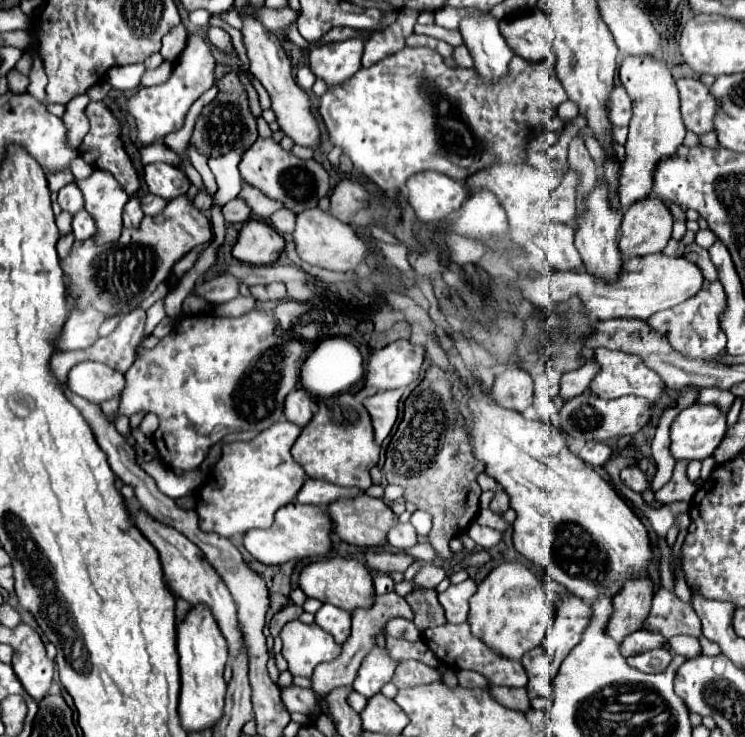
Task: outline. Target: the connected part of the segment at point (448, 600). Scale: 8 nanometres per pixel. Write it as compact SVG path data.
M466 580L460 584L452 584L446 592L438 594L438 600L442 604L442 608L446 610L446 618L450 624L462 624L468 620L468 600L470 596L476 592L476 584L474 580Z

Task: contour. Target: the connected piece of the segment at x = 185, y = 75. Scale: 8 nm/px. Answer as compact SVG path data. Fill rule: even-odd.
M192 32L188 36L186 48L174 62L174 70L170 78L164 84L152 86L152 88L138 88L126 102L126 112L132 116L136 126L136 142L148 146L158 140L162 140L166 134L176 132L184 124L184 116L188 108L194 104L194 100L206 92L214 84L214 66L212 64L212 52L210 42L200 36L198 32Z

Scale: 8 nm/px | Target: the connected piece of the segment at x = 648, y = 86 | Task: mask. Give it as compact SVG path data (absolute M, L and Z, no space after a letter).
M626 56L620 64L620 82L626 88L634 106L634 116L626 142L626 162L622 162L618 190L620 206L626 208L632 202L644 200L652 194L652 172L656 164L664 158L674 156L676 148L684 140L686 128L680 118L680 98L676 82L670 74L666 60L650 56Z

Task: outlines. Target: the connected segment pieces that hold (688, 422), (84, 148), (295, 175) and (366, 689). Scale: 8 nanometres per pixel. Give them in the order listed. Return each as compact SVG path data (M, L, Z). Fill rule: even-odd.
M692 404L678 414L670 428L674 458L704 460L726 434L726 416L716 404Z
M90 102L86 106L86 118L90 122L90 130L88 130L88 134L84 136L84 140L78 148L82 160L96 170L110 172L120 182L122 190L126 190L126 194L132 196L138 190L140 184L138 184L136 170L132 168L132 162L130 162L128 154L124 152L124 146L122 146L122 140L120 140L120 126L118 126L116 118L112 116L112 112L102 102Z
M260 136L250 146L250 150L244 152L238 168L240 168L240 176L248 184L252 184L254 188L260 188L268 198L282 202L294 214L316 208L318 200L330 196L330 190L332 190L330 174L318 160L314 160L314 158L300 160L292 152L280 148L280 144L276 144L272 138Z
M374 646L368 656L362 660L362 666L358 670L358 676L352 684L352 688L356 692L360 692L362 696L366 698L372 698L374 694L380 692L380 688L384 684L388 684L394 676L394 670L396 670L398 662L390 656L388 648L380 648L380 646Z

